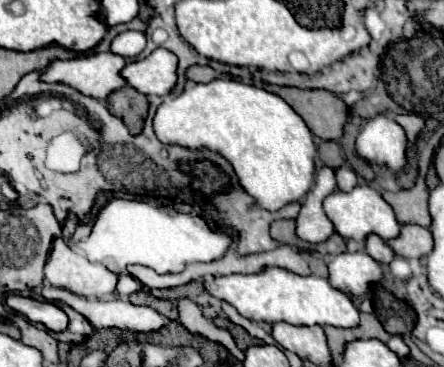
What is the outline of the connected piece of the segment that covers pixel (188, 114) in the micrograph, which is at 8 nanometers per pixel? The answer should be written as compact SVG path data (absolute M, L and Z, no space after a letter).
M232 79L188 83L176 99L158 107L154 133L162 143L206 147L224 155L234 165L240 185L268 211L298 201L314 183L316 147L310 129L282 97L254 85Z

